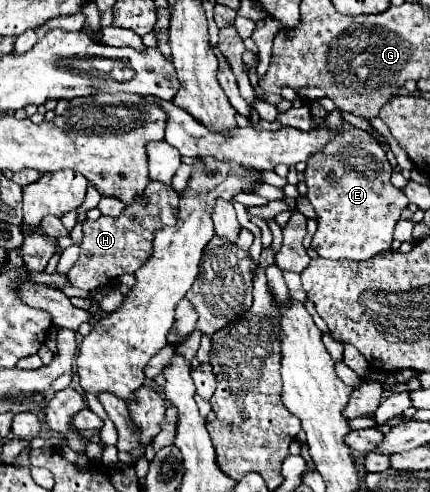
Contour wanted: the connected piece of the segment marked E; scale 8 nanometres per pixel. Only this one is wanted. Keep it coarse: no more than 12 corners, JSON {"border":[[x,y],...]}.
{"border":[[355,126],[307,160],[321,258],[391,250],[407,208]]}

